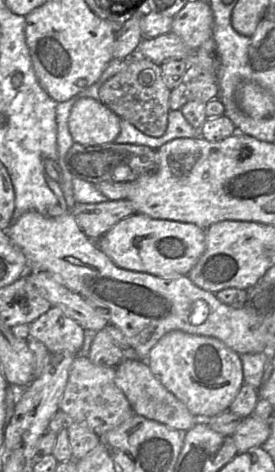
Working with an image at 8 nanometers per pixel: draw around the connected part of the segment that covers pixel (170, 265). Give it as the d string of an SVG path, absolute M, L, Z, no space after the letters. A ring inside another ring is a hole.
M135 212L94 242L120 268L158 277L176 277L187 275L203 254L205 234L204 229L192 223L154 219Z

